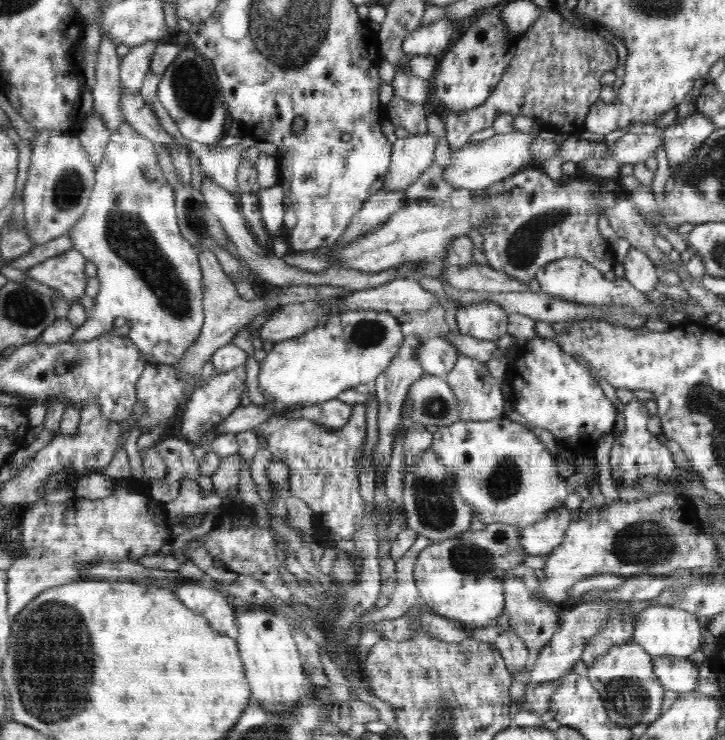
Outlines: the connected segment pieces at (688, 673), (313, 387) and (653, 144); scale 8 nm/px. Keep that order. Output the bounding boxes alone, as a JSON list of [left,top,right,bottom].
[[652,657,699,696],[259,309,404,406],[607,133,663,164]]

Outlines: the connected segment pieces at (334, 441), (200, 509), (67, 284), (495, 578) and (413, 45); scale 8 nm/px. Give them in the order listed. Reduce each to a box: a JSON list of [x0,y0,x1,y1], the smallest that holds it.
[[260,404,367,547],[166,478,224,524],[27,248,87,306],[413,523,527,629],[402,20,454,57]]

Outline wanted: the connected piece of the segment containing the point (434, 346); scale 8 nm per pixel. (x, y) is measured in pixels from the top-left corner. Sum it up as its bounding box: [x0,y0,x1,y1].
[416,337,460,378]

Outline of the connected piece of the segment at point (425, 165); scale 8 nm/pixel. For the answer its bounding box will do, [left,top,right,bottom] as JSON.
[384,133,436,191]

